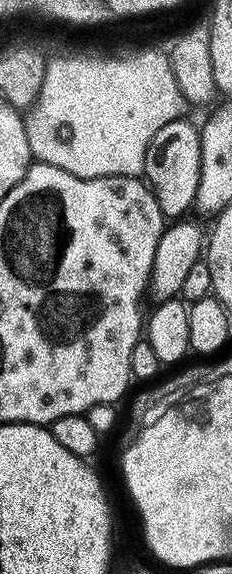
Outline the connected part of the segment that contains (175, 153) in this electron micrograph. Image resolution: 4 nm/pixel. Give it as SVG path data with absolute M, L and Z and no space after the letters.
M186 120L173 121L164 127L160 127L160 131L156 131L156 135L146 152L144 167L142 168L144 180L149 185L150 190L156 195L156 199L162 208L162 215L167 219L178 219L183 215L189 214L186 212L191 212L194 196L200 183L200 139L202 134L197 124L193 125L192 122Z

